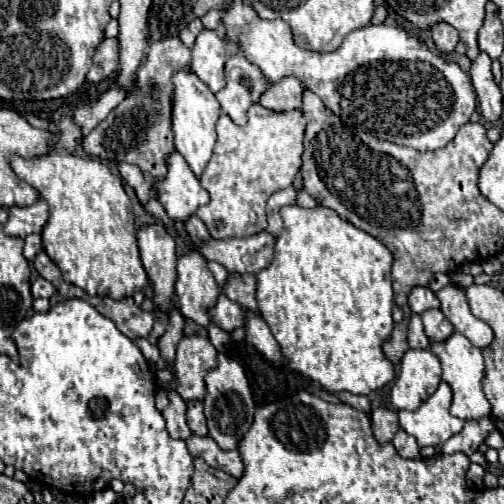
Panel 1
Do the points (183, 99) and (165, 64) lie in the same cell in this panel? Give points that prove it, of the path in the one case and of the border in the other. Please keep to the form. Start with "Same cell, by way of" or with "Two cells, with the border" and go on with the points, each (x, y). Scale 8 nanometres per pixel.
Two cells, with the border (175, 152), (175, 137), (173, 136), (171, 118), (173, 107), (172, 79), (173, 74), (176, 74), (178, 71), (191, 72)

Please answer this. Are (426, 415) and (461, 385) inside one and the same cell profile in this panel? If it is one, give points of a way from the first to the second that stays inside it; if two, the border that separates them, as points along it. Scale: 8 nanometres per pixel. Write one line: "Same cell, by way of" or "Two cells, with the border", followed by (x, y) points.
Two cells, with the border (441, 380), (444, 380), (452, 388), (453, 399), (450, 407), (450, 413), (454, 415), (454, 417), (459, 417), (460, 419), (465, 420)

